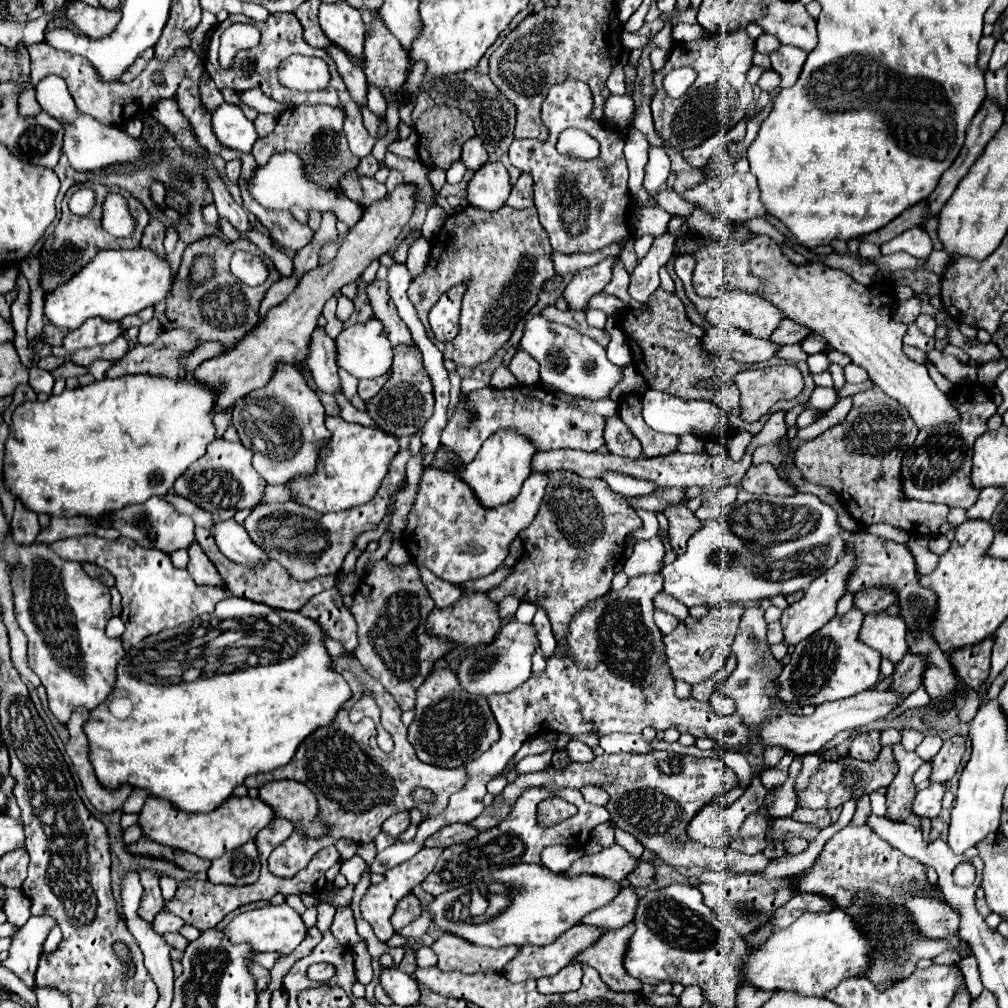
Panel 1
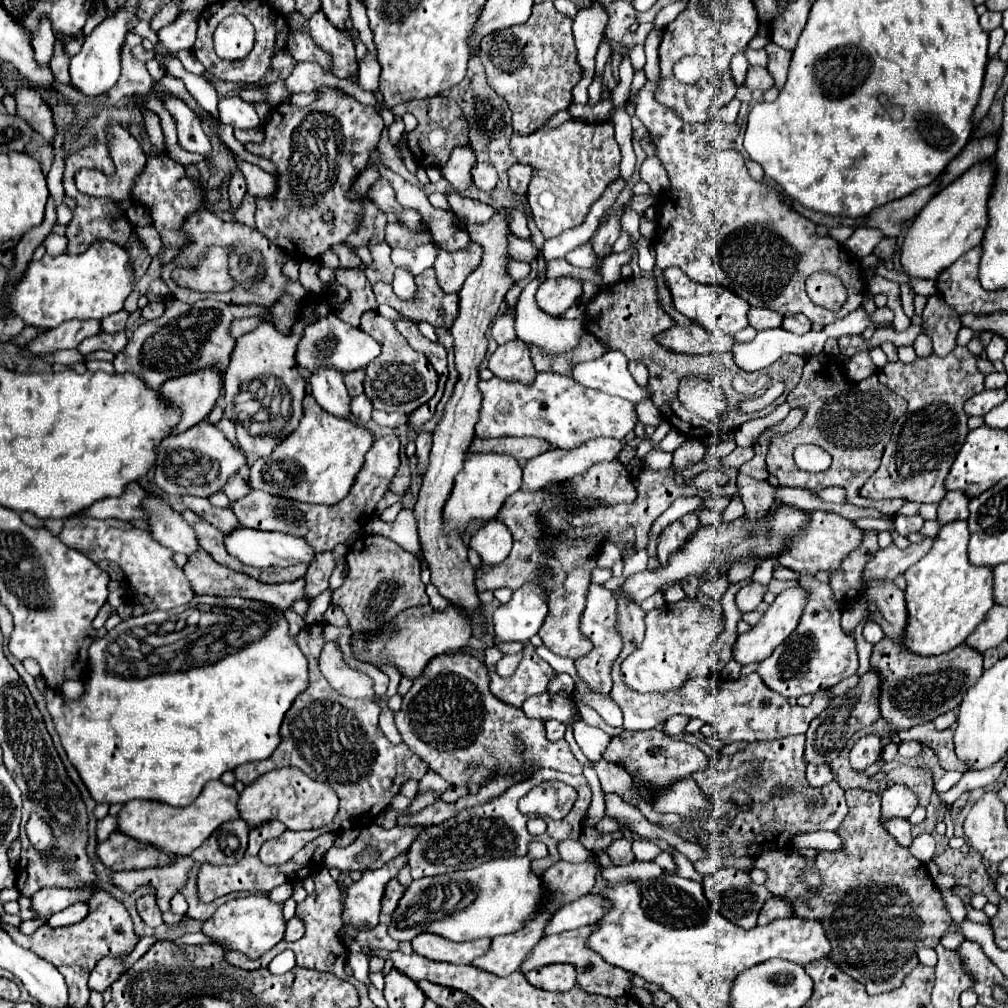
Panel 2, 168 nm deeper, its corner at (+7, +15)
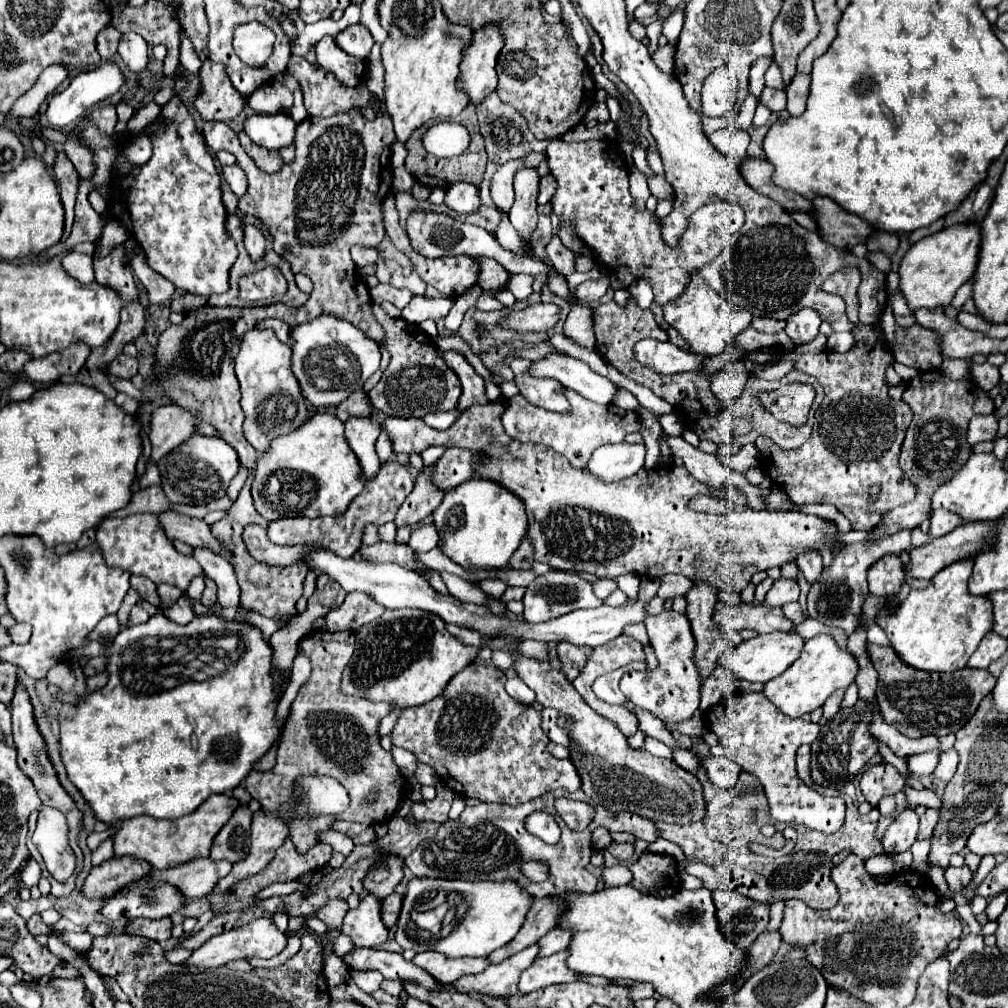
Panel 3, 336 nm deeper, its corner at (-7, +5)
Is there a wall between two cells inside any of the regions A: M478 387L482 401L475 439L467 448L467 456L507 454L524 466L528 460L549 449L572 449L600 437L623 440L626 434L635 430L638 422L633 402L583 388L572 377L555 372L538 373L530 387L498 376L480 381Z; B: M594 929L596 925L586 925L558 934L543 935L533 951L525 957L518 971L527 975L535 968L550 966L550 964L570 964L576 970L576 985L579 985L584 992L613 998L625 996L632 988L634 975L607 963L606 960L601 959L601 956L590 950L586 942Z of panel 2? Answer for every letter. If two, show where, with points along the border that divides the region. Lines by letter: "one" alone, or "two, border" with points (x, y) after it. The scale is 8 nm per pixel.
A: two, border (475, 438), (533, 436), (546, 440), (554, 448)
B: one

